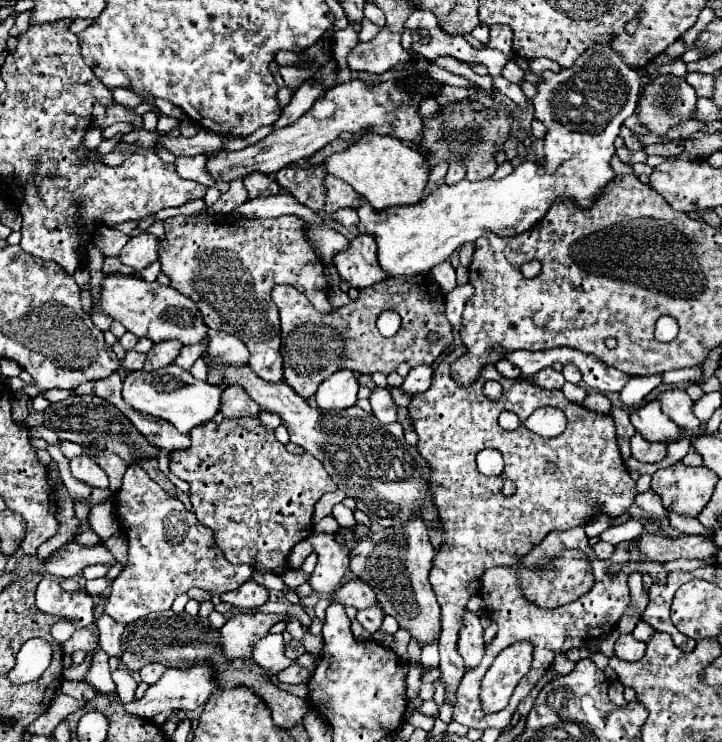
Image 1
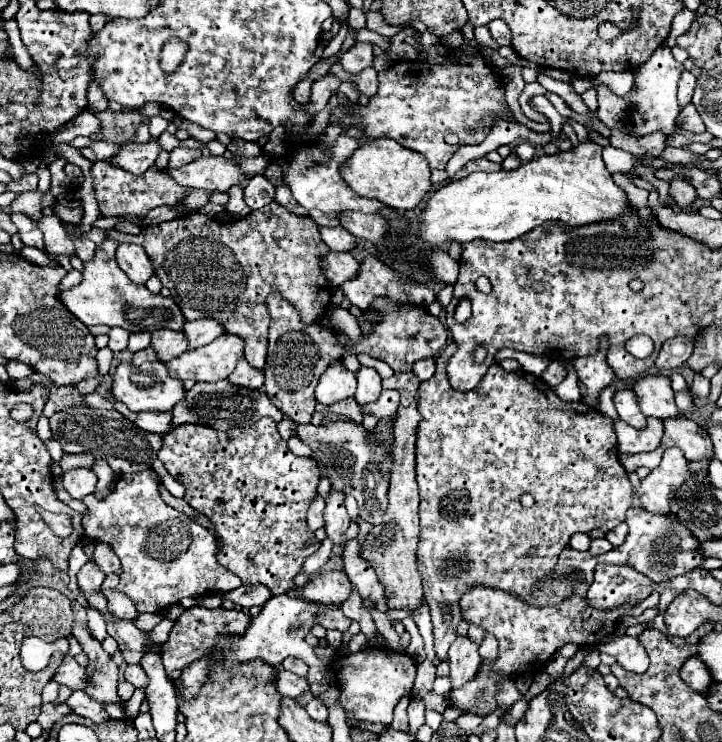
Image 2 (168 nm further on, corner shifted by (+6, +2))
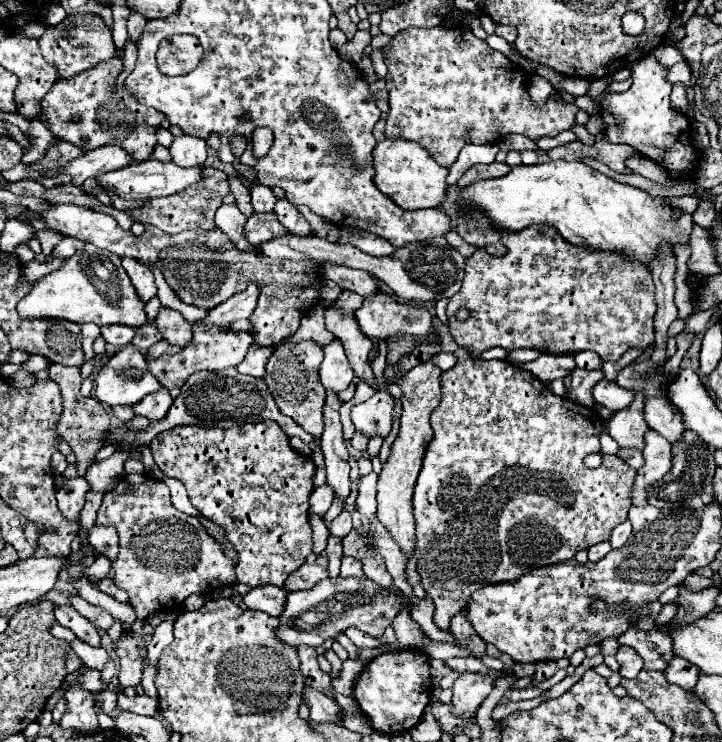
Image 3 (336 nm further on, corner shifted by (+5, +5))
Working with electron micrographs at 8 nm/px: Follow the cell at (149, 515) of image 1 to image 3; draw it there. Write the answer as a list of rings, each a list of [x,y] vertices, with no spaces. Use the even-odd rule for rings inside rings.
[[[148,474],[124,476],[116,484],[116,488],[104,496],[96,524],[112,524],[118,528],[120,552],[118,558],[112,562],[114,584],[128,592],[128,602],[134,606],[138,620],[146,620],[148,614],[154,614],[158,610],[178,608],[194,592],[206,594],[224,586],[232,586],[236,582],[234,562],[224,556],[222,546],[212,536],[208,536],[206,528],[198,518],[178,512],[170,502],[168,486],[164,482],[150,478]]]

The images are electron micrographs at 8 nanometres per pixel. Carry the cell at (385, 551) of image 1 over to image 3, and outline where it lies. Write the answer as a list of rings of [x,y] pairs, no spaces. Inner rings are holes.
[[[418,364],[412,368],[404,380],[400,382],[400,388],[404,392],[402,398],[402,416],[400,416],[400,432],[392,444],[392,454],[388,462],[382,468],[380,480],[378,480],[378,518],[380,522],[390,530],[392,538],[400,544],[402,552],[410,556],[416,542],[416,522],[412,514],[412,494],[414,484],[422,466],[422,458],[426,452],[428,442],[434,438],[432,426],[430,426],[430,414],[442,400],[442,388],[440,388],[440,374],[442,370],[432,364]]]

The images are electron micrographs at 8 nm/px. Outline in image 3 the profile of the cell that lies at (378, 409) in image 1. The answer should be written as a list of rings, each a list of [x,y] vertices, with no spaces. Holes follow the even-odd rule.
[[[330,304],[324,310],[324,320],[326,320],[326,330],[330,330],[344,344],[346,356],[356,376],[370,382],[374,378],[374,372],[372,372],[372,366],[368,364],[368,354],[374,342],[360,332],[354,316],[342,314],[342,310],[338,310],[334,304]]]

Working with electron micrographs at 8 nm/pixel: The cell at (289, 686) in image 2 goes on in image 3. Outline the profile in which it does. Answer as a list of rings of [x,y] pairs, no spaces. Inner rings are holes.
[[[306,686],[304,688],[304,702],[308,702],[308,706],[310,706],[310,720],[312,722],[340,724],[340,718],[338,718],[340,708],[332,698],[328,698],[328,696],[312,690],[310,686]]]

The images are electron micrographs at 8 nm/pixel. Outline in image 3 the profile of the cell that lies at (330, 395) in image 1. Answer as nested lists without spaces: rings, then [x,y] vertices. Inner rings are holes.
[[[334,340],[328,346],[324,346],[324,362],[320,366],[320,382],[326,390],[342,392],[352,382],[354,372],[350,368],[350,362],[344,354],[342,342]]]

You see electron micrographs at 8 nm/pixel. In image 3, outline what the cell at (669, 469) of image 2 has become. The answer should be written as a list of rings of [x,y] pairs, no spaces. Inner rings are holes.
[[[648,430],[644,434],[644,466],[638,470],[636,474],[636,482],[634,482],[634,492],[632,492],[632,504],[636,506],[644,506],[648,504],[648,494],[646,488],[652,486],[652,482],[658,482],[664,474],[668,474],[670,466],[672,466],[672,458],[670,458],[670,442],[656,434],[654,430]]]

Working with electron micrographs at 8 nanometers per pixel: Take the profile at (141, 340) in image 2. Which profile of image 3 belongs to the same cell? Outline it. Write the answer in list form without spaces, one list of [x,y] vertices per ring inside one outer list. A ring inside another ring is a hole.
[[[148,322],[140,328],[136,328],[136,336],[132,340],[132,344],[138,348],[138,350],[148,350],[152,344],[160,342],[162,340],[162,334],[158,332],[156,324],[154,322]]]

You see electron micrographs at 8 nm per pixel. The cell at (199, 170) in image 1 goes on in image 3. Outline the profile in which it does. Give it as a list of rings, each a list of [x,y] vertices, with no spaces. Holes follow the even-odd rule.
[[[178,136],[174,138],[170,146],[172,162],[182,166],[182,168],[192,168],[192,166],[202,166],[206,160],[206,142],[196,136]]]

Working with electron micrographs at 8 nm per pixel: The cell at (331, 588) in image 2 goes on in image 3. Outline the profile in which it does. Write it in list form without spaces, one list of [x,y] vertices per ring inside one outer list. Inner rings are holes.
[[[302,564],[298,570],[294,570],[286,582],[284,588],[288,592],[296,592],[296,590],[308,590],[312,588],[316,582],[328,578],[328,570],[318,566],[318,564]]]

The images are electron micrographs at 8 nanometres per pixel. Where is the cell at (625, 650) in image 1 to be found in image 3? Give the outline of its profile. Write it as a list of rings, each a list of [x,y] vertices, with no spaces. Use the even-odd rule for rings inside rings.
[[[622,646],[616,654],[616,660],[620,664],[620,676],[622,678],[636,678],[642,670],[642,658],[636,654],[636,650]]]

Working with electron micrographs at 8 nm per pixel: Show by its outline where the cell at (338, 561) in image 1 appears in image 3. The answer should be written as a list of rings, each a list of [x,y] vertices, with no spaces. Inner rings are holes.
[[[332,390],[326,392],[326,406],[324,406],[324,434],[320,438],[322,454],[324,454],[324,470],[326,482],[334,486],[338,498],[346,498],[350,494],[350,464],[348,464],[348,450],[342,438],[342,422],[340,422],[340,406],[344,402]]]

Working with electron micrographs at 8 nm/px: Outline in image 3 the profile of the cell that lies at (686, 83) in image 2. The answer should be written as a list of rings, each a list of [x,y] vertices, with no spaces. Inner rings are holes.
[[[676,83],[672,86],[672,94],[670,94],[670,106],[676,108],[678,112],[686,112],[686,94],[684,94],[684,85],[682,83]]]

